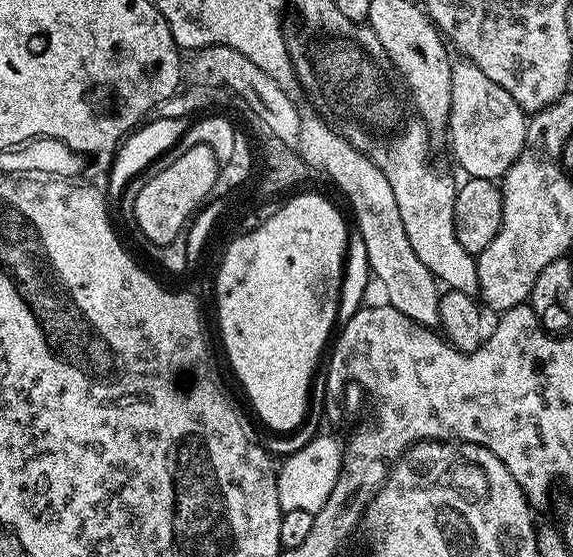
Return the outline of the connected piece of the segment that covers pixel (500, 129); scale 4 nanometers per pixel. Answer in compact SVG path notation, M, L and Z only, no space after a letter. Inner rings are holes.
M459 58L452 63L447 134L451 136L453 154L464 175L493 181L503 178L525 146L527 126L526 111L505 88L488 79L469 59Z

